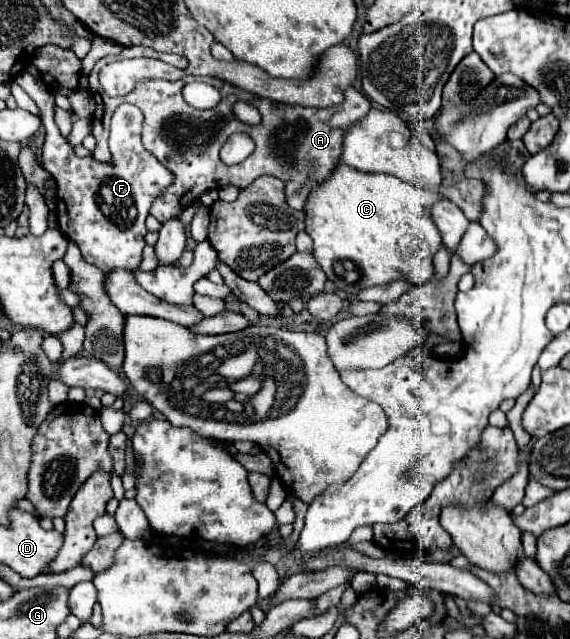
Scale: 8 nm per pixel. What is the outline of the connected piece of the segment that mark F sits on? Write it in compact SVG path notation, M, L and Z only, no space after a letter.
M20 73L16 83L36 101L42 111L42 125L46 127L46 143L42 149L44 169L58 183L56 197L56 217L60 231L74 241L84 261L96 265L98 269L138 269L142 261L142 249L146 245L146 215L154 197L172 183L172 173L158 163L142 145L142 111L134 105L120 105L114 111L109 142L112 142L112 165L100 163L94 157L76 157L72 145L60 135L54 123L54 95L42 89L30 73Z

